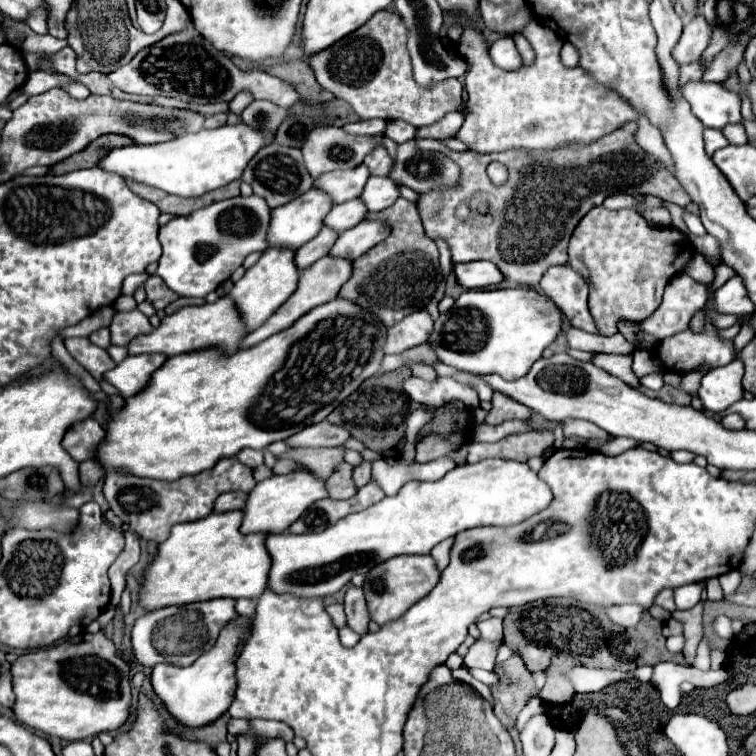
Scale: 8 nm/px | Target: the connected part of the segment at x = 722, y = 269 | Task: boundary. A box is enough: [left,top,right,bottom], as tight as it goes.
[713,264,737,290]

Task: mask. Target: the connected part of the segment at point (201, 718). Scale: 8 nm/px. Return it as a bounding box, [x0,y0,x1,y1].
[151,616,251,726]

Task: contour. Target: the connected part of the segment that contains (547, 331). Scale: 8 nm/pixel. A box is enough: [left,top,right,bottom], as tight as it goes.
[429,288,563,380]

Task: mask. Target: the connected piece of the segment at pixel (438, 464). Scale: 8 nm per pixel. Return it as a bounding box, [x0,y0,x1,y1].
[373,458,455,496]

